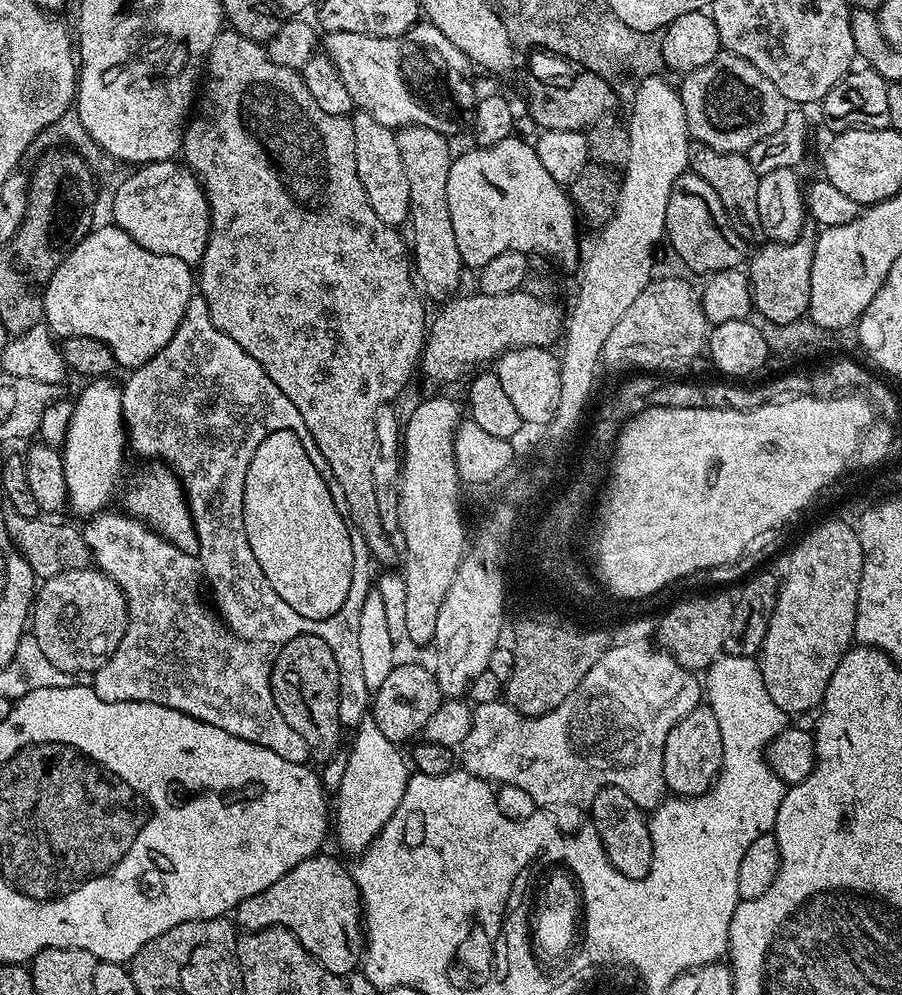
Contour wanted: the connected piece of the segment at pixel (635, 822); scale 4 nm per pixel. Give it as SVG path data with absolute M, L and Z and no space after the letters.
M605 786L598 790L590 805L592 811L592 827L599 835L608 860L616 871L630 877L631 880L641 880L649 873L653 860L653 840L645 811L618 786Z

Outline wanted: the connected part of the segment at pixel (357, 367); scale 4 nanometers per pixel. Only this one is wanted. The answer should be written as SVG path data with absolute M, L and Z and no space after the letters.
M221 30L206 61L206 75L202 80L198 107L184 129L182 160L191 168L204 188L208 213L212 219L206 250L198 265L198 292L204 297L214 326L234 338L234 342L238 342L238 346L242 346L242 350L246 350L250 358L254 358L264 367L274 386L278 386L278 390L282 390L282 394L286 394L286 398L290 398L290 402L298 406L298 414L302 414L306 430L310 430L322 458L330 462L330 470L334 470L334 478L338 478L338 486L342 486L342 494L346 498L342 508L349 525L362 530L362 538L366 538L366 546L372 551L373 561L390 563L395 556L397 559L398 552L397 549L396 552L392 549L392 540L389 534L384 532L381 515L378 514L377 491L374 488L374 462L377 458L375 415L380 406L394 401L392 399L407 386L408 379L412 376L412 368L414 372L419 365L420 353L424 351L426 339L426 316L424 320L421 293L418 288L416 293L416 288L412 285L414 268L410 263L410 248L405 237L403 240L393 225L382 222L382 218L374 214L366 198L366 190L362 190L354 158L354 130L351 119L348 116L326 114L326 110L321 110L318 102L310 98L310 90L306 90L303 75L297 69L278 66L278 62L269 58L267 47L263 43L231 30Z

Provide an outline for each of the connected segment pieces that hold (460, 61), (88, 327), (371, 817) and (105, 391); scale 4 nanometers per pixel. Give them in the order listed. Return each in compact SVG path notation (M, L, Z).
M417 22L400 36L390 38L329 32L323 37L322 48L338 66L353 105L369 112L382 126L393 130L405 125L429 127L448 138L451 132L471 125L478 91L464 73L466 58L432 24Z
M108 222L105 228L93 227L82 242L74 246L71 254L64 257L58 270L54 270L44 288L44 320L57 337L98 338L98 342L110 346L121 369L131 370L150 362L150 358L154 358L154 354L158 354L170 338L174 338L174 330L178 330L193 295L194 272L190 265L138 246L130 234L117 228L115 223Z
M365 718L355 725L356 737L352 740L352 748L347 749L349 761L346 772L343 775L340 791L334 796L334 836L340 839L340 844L348 852L359 854L364 852L371 844L375 844L376 837L390 822L394 810L398 810L398 802L402 802L402 794L406 794L408 777L410 775L410 764L401 749L370 718Z
M92 378L87 381L88 384L80 392L80 397L75 397L72 406L72 417L70 418L70 426L66 430L66 438L62 445L62 455L64 457L64 473L66 474L66 490L68 491L67 507L73 508L78 515L83 518L91 518L107 509L108 504L112 500L112 495L116 492L116 479L120 476L120 467L124 464L124 448L126 452L126 429L124 427L124 411L122 410L122 388L119 383L115 384L115 379L112 378Z

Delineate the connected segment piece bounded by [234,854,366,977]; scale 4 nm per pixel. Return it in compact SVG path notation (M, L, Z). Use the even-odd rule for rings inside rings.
M317 854L308 856L294 870L290 870L274 886L266 886L254 898L246 898L237 906L234 920L244 932L257 932L263 928L285 928L290 930L302 942L302 946L330 974L347 977L361 967L362 957L366 951L366 925L362 915L360 891L354 882L351 871L340 860L332 856Z

